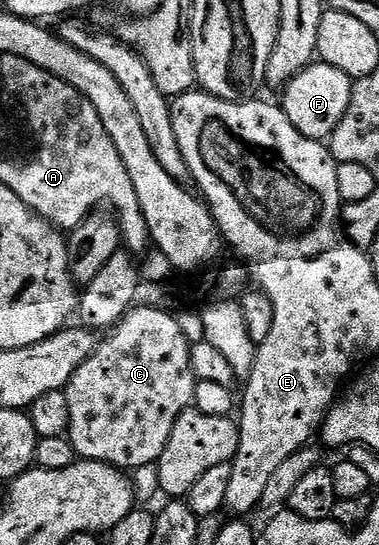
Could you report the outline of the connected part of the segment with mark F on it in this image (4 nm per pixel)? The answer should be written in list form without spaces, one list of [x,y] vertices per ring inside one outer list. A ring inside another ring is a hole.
[[[321,60],[315,61],[299,72],[284,87],[284,109],[288,120],[306,138],[326,140],[344,120],[354,95],[354,82],[340,68],[332,68]]]

